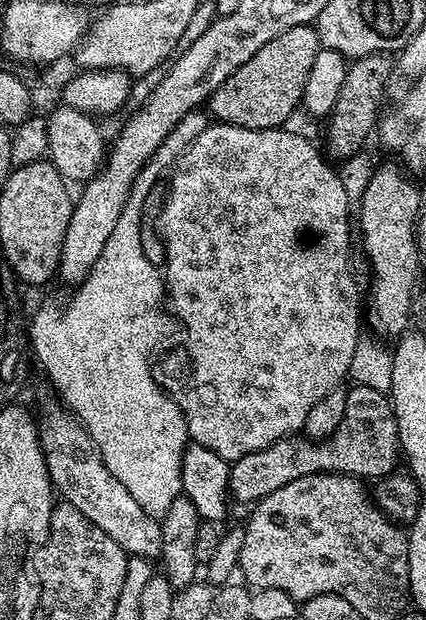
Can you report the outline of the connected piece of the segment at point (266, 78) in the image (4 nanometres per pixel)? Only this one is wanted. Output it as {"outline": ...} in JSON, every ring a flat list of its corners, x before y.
{"outline":[[310,25,293,27,280,33,280,37,272,37,252,61,244,61,244,65,240,65,240,69,210,95,209,114,217,122,240,129,278,129,289,124,286,122,290,114,299,110,304,81,308,81,308,72,319,49,318,32]]}

